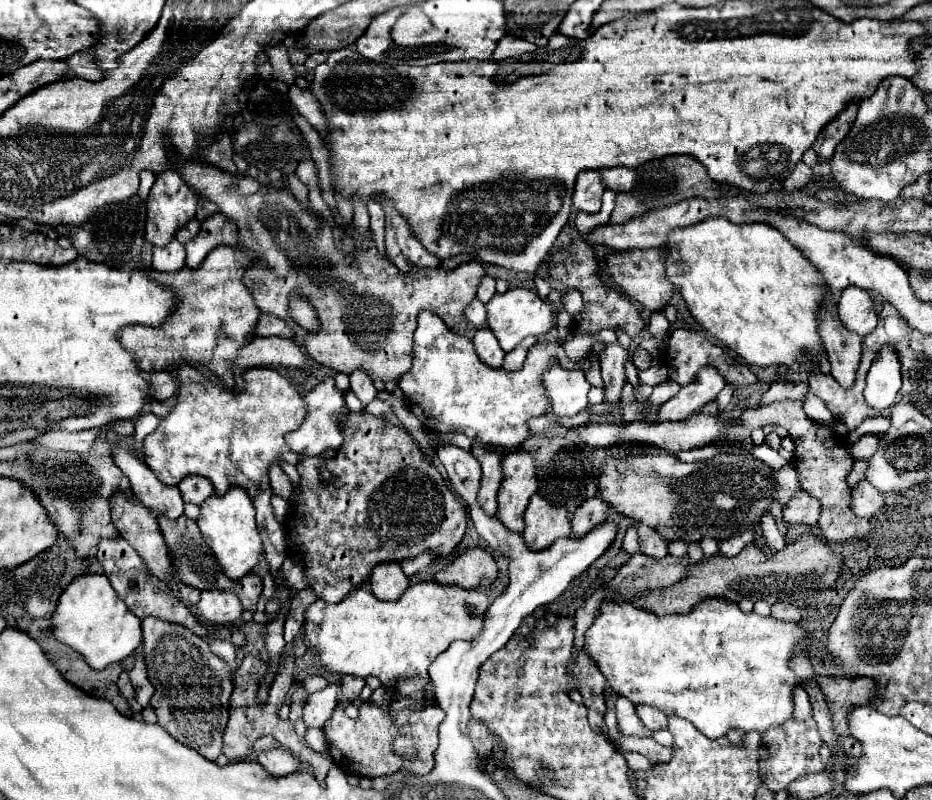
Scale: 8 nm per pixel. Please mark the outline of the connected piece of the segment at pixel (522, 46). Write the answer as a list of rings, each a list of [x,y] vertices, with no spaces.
[[[504,36],[500,42],[498,42],[498,48],[494,52],[494,60],[504,60],[504,58],[514,58],[514,56],[522,56],[526,52],[534,52],[536,46],[524,38],[518,38],[518,36]]]

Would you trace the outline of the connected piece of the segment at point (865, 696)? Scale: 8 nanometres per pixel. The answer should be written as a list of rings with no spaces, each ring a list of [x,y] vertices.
[[[816,676],[826,702],[830,704],[830,714],[834,716],[834,726],[840,736],[848,736],[848,716],[856,706],[870,704],[878,696],[878,682],[866,676],[858,678],[830,678]]]

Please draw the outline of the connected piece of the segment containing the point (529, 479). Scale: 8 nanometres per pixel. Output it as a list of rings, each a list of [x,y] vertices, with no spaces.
[[[516,450],[504,454],[502,460],[504,478],[498,494],[498,520],[506,524],[506,528],[522,534],[524,532],[524,510],[528,506],[530,496],[538,490],[536,462],[530,452]]]

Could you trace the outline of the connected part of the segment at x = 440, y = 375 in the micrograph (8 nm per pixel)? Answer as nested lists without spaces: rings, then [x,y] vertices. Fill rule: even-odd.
[[[424,310],[418,316],[418,328],[414,332],[412,368],[400,378],[398,386],[402,388],[404,384],[402,392],[408,400],[408,408],[424,428],[436,428],[440,432],[462,432],[472,440],[478,438],[484,444],[516,450],[530,434],[528,420],[546,414],[550,408],[542,372],[548,368],[552,358],[558,360],[566,370],[588,372],[592,366],[590,358],[572,364],[560,342],[536,342],[520,370],[506,372],[502,368],[490,368],[482,364],[470,338],[448,330],[436,314]]]

